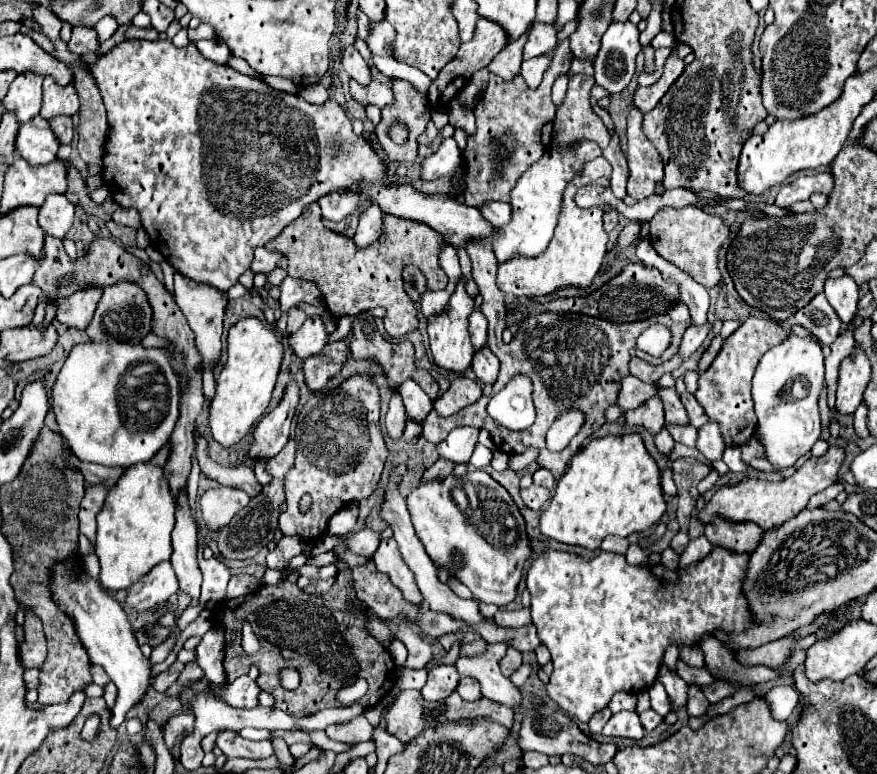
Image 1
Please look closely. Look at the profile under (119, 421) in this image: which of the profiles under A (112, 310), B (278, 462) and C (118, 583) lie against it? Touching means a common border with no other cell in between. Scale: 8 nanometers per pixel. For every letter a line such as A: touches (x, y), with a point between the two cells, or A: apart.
A: touches (115, 341)
B: apart
C: touches (138, 463)

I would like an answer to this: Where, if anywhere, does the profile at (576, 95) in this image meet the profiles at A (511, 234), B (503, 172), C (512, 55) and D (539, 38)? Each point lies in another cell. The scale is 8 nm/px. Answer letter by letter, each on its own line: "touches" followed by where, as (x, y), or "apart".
A: touches (582, 139)
B: touches (552, 126)
C: apart
D: apart

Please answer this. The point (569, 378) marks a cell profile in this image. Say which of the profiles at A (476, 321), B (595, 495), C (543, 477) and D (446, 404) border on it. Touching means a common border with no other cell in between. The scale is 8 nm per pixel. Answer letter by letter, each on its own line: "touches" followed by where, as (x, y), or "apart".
A: touches (487, 325)
B: touches (582, 447)
C: touches (549, 471)
D: touches (457, 410)

